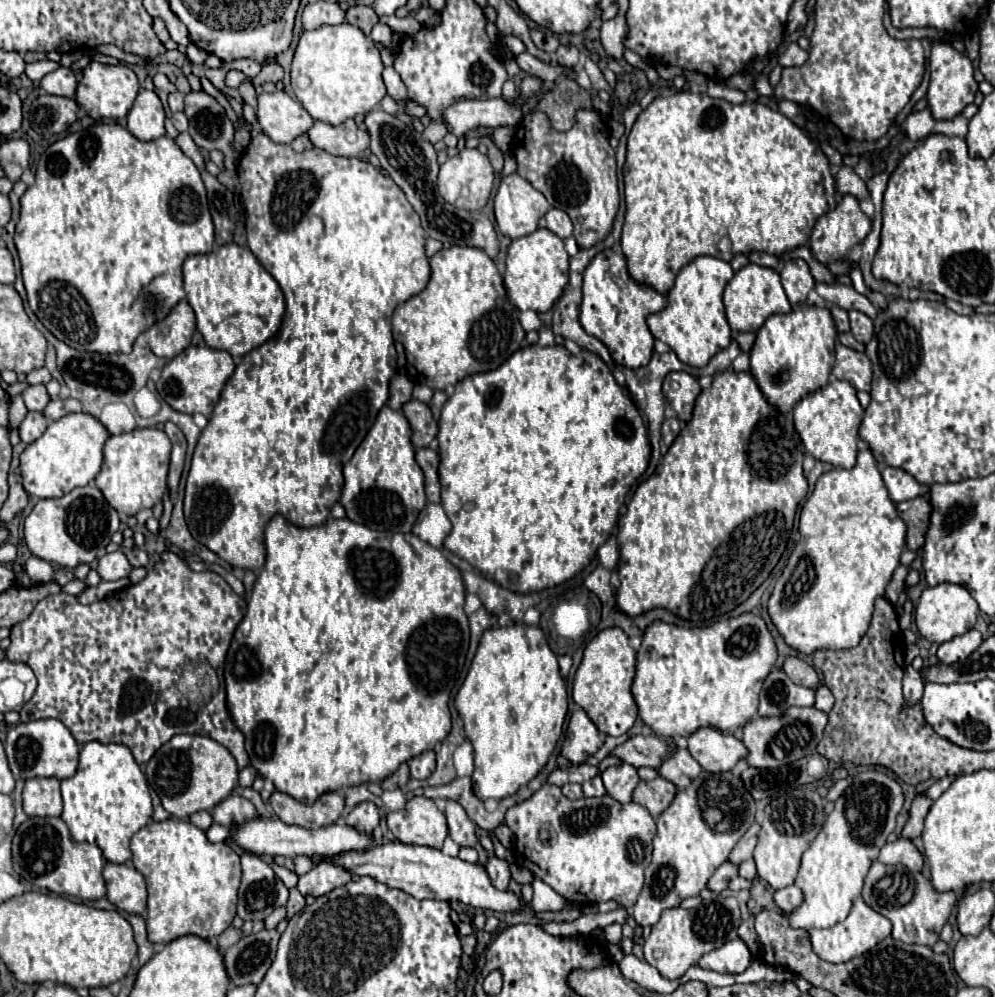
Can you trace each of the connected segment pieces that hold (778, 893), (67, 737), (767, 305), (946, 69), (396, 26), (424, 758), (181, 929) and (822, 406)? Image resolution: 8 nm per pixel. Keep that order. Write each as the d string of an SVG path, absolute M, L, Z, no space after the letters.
M795 884L785 886L781 890L775 890L773 892L773 902L779 910L793 912L793 908L797 908L797 904L801 904L801 890Z
M55 718L15 724L7 732L5 752L9 758L11 772L15 776L21 776L23 780L35 778L35 776L55 776L55 778L63 780L63 778L73 776L73 772L77 772L79 744L75 742L69 728L61 720L55 720Z
M749 264L735 272L731 282L725 286L725 316L733 330L737 332L757 332L761 324L773 314L785 314L791 310L791 302L781 286L781 278L777 270L763 268L757 264Z
M933 44L931 46L931 80L927 90L927 104L935 120L953 120L963 112L967 104L973 102L973 96L977 92L977 82L973 80L973 64L971 60L957 52L949 44Z
M381 16L381 22L391 26L391 30L395 32L403 32L403 34L415 34L421 26L415 20L415 16L407 16L407 18L397 18L397 16Z
M427 750L427 752L411 758L409 768L411 768L411 778L417 778L417 780L429 778L435 770L435 752Z
M169 818L141 828L131 840L131 852L131 862L145 876L149 890L149 942L167 944L187 934L215 940L231 926L241 882L241 864L237 852L229 844L213 844L207 840L205 832L189 820Z
M833 378L825 388L809 394L795 406L795 430L803 442L805 452L811 454L815 460L829 462L839 468L853 468L859 452L857 430L863 414L863 408L855 394L857 392L849 382Z

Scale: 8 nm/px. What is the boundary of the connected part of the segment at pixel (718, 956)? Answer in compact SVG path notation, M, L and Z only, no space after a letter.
M731 940L721 948L705 954L699 966L705 970L715 970L721 974L741 974L751 964L751 952L743 940Z

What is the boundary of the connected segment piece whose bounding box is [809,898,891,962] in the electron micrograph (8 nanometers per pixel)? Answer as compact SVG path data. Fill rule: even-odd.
M857 898L853 902L851 914L843 922L835 924L831 928L825 928L825 930L809 930L809 934L811 934L811 944L813 944L815 952L823 960L827 960L827 962L847 962L851 958L857 958L857 956L865 954L867 950L877 946L883 938L887 938L891 934L891 922L885 916L881 916L879 912L875 912L873 908L869 908L863 902L863 898Z

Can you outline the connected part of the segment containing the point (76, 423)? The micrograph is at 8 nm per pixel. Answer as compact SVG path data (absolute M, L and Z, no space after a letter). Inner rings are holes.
M73 412L47 426L43 436L21 454L23 488L37 498L59 498L77 486L89 484L101 470L107 428L91 414Z

